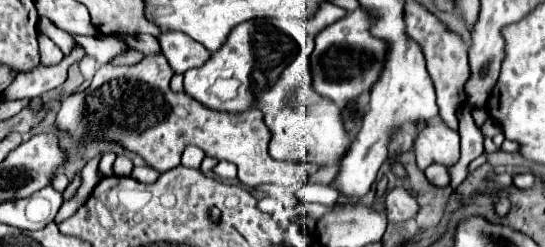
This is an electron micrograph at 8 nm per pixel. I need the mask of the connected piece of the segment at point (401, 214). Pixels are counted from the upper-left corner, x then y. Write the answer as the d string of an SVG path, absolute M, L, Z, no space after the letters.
M404 187L390 189L386 193L384 201L386 201L386 217L388 217L388 223L394 223L394 225L400 225L404 221L414 219L418 215L418 211L420 211L418 201Z

